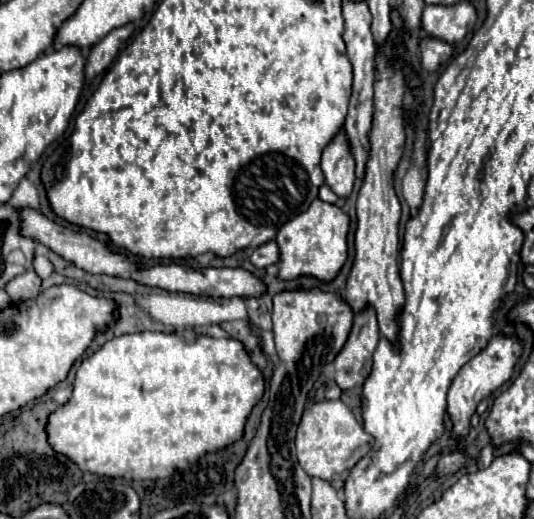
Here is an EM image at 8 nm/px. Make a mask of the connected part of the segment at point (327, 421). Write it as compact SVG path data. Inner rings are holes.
M342 400L316 402L310 406L310 410L304 412L296 434L296 456L298 464L308 476L330 482L334 476L354 468L358 460L368 454L368 448L372 448L372 436L364 432L364 428Z

